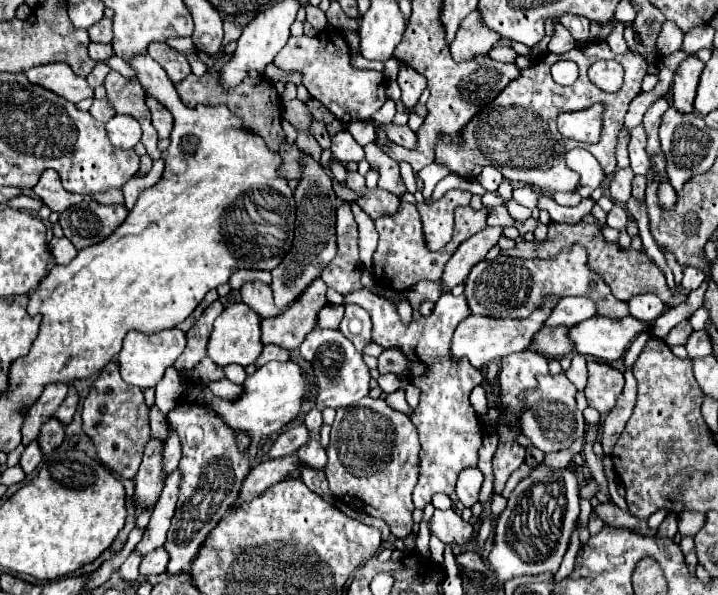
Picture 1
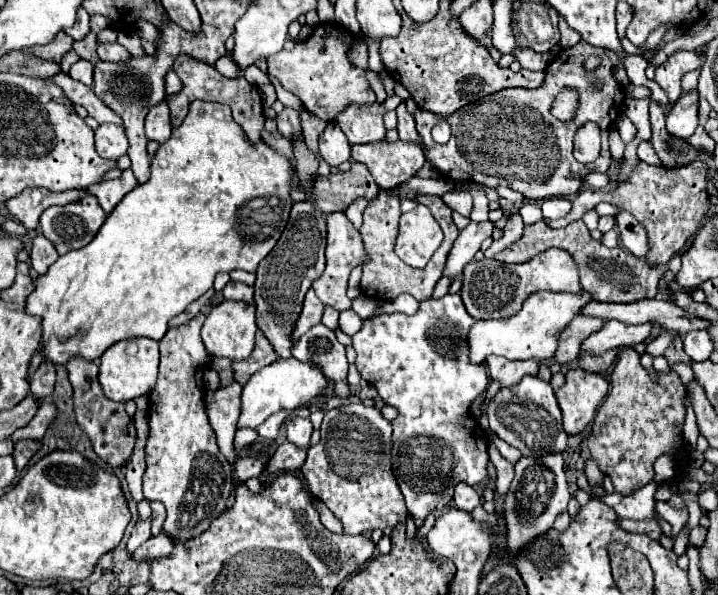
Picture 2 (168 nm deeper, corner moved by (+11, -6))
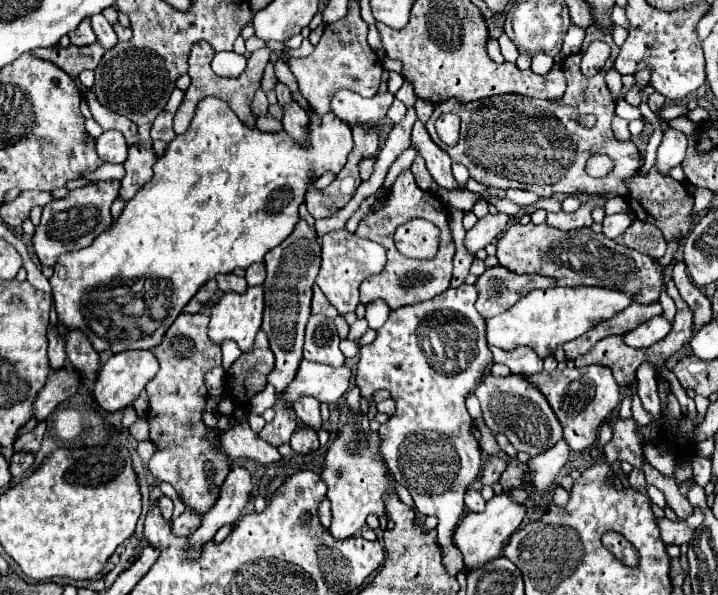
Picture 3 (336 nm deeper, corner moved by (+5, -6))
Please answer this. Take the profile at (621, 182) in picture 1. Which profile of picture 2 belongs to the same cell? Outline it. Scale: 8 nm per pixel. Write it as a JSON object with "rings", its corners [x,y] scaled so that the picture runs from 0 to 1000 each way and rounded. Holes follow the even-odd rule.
{"rings":[[[855,213],[850,217],[850,254],[852,254],[852,264],[855,264],[858,271],[866,267],[869,240],[866,240],[866,234],[864,234],[864,227],[861,227],[861,220],[858,220]]]}

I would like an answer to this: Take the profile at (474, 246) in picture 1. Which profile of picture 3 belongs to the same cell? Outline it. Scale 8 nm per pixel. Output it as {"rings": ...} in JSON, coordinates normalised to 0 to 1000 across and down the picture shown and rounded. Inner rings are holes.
{"rings":[[[680,358],[677,365],[666,368],[663,378],[649,392],[649,402],[646,402],[646,415],[652,418],[652,425],[663,429],[666,418],[674,418],[694,395],[699,395],[705,388],[705,371],[708,371],[708,361],[702,358],[694,358],[694,361]]]}

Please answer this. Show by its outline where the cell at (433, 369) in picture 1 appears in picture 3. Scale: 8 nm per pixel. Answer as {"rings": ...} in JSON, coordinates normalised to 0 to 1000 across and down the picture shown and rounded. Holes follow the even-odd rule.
{"rings":[[[641,479],[638,486],[624,486],[599,506],[546,523],[540,539],[524,556],[524,570],[515,580],[501,583],[496,624],[496,644],[504,650],[504,664],[518,671],[518,661],[532,650],[540,654],[552,674],[552,694],[540,704],[540,711],[529,714],[532,765],[549,805],[571,825],[582,862],[604,866],[610,872],[610,913],[618,923],[616,946],[627,966],[646,956],[643,933],[630,916],[630,892],[646,862],[646,829],[652,815],[666,808],[671,798],[671,761],[663,734],[657,731],[657,701],[649,691],[649,664],[657,661],[677,630],[685,593],[677,580],[677,536],[666,529],[660,509],[663,482]]]}

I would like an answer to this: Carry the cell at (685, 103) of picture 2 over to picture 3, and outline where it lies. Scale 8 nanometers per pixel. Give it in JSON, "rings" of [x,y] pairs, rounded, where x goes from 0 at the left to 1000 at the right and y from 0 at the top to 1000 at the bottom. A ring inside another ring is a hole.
{"rings":[[[930,213],[925,220],[925,234],[922,244],[916,247],[916,261],[914,261],[914,284],[925,294],[930,294],[930,287],[939,277],[947,277],[955,264],[955,247],[958,247],[958,227]]]}

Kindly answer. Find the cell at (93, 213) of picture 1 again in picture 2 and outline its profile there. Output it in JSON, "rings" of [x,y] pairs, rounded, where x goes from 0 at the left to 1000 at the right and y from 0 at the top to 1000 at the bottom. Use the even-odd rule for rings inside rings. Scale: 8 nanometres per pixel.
{"rings":[[[120,328],[97,345],[67,348],[56,361],[56,388],[72,405],[81,429],[120,415],[148,371],[148,358],[131,328]]]}

